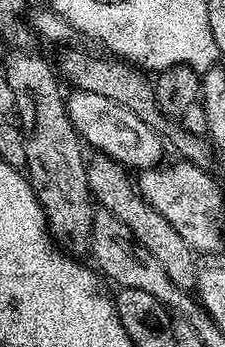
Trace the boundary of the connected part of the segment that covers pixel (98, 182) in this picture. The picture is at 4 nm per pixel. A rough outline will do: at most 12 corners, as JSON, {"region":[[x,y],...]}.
{"region":[[89,155],[95,203],[193,291],[200,269],[176,228],[142,198],[127,167]]}

